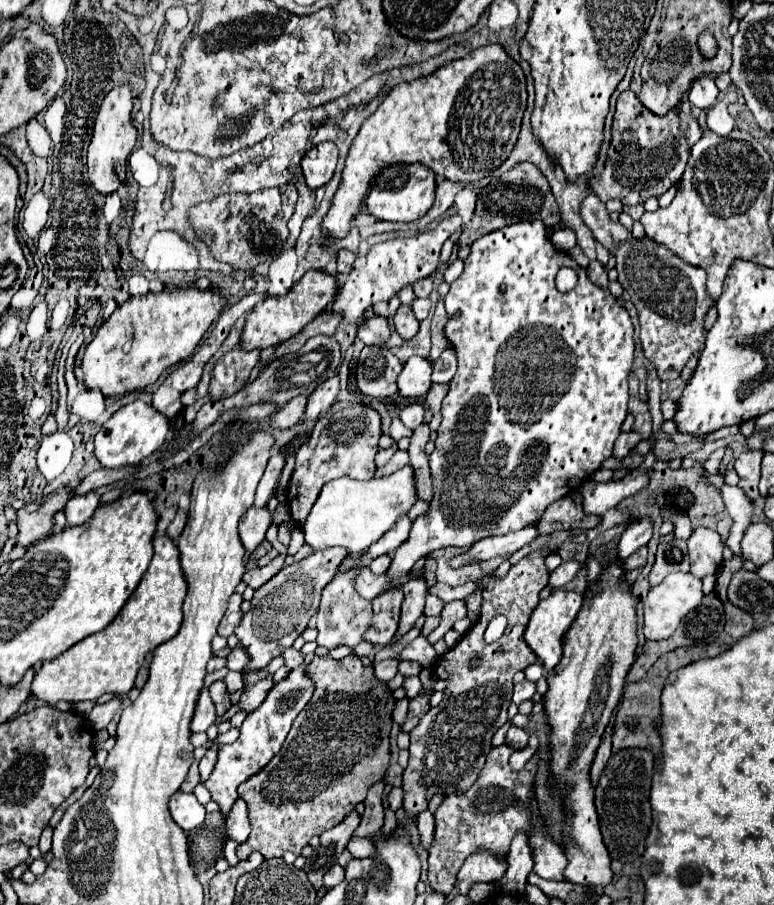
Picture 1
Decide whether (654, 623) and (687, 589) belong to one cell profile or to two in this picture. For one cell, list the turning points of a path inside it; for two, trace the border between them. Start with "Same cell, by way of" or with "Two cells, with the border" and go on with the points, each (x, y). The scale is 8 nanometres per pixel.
Same cell, by way of (665, 603)

